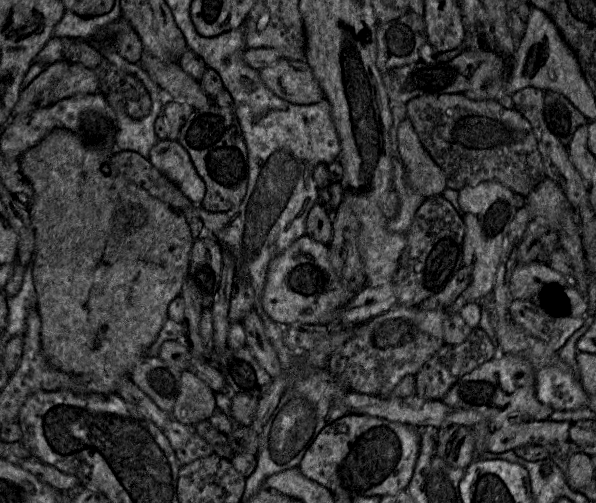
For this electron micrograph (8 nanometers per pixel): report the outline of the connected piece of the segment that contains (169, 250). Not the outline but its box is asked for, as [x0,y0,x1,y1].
[19,128,195,394]

